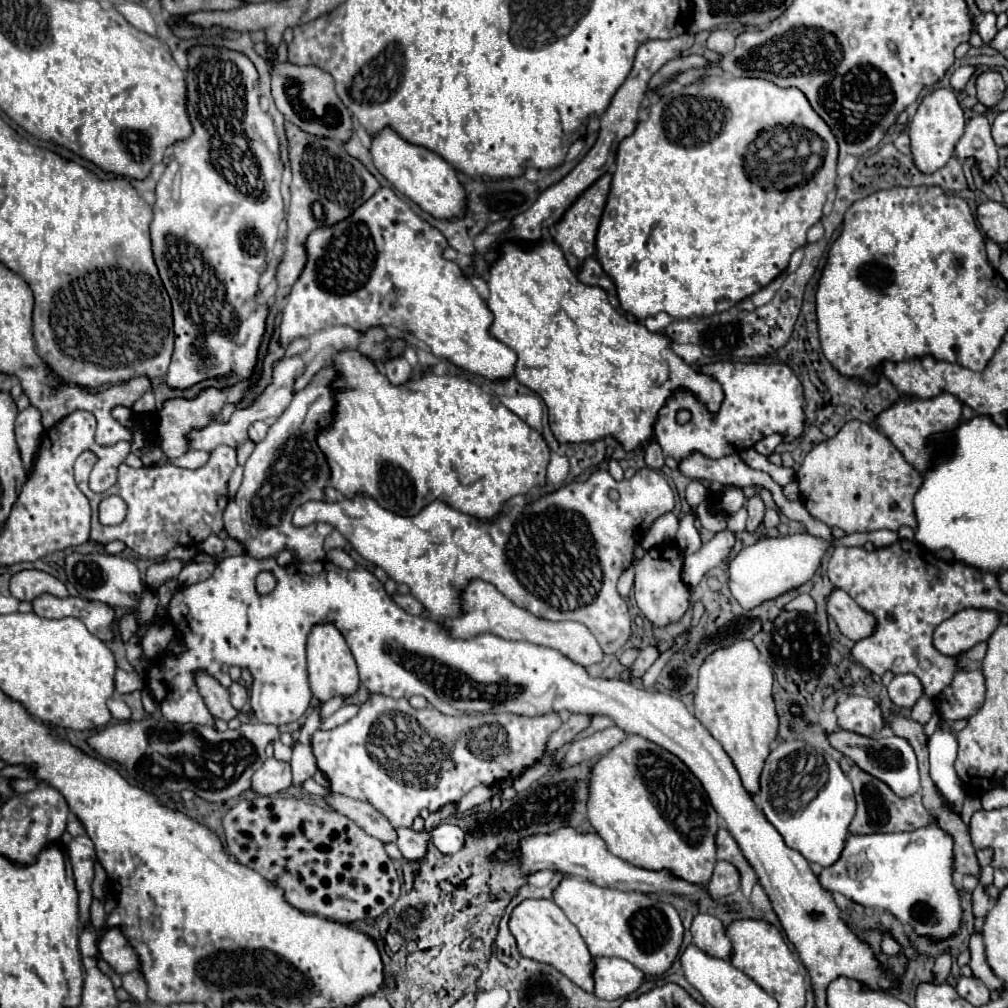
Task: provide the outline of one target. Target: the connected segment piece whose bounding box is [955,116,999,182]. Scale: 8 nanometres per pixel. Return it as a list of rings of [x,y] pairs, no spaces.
[[[975,116],[967,122],[965,134],[955,144],[955,156],[959,160],[975,158],[981,178],[987,182],[995,178],[995,174],[999,172],[997,146],[991,138],[991,124],[985,116]]]

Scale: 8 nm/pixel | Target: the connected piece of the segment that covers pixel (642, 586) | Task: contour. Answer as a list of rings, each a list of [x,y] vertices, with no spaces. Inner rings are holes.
[[[675,546],[671,550],[671,558],[667,558],[669,554],[663,552],[659,556],[651,556],[653,552],[647,552],[641,560],[637,560],[633,564],[635,568],[635,600],[637,600],[637,608],[641,610],[641,614],[653,624],[653,626],[667,626],[673,622],[679,622],[685,612],[691,608],[691,592],[689,586],[683,584],[681,580],[681,570],[683,570],[683,558],[679,548]]]

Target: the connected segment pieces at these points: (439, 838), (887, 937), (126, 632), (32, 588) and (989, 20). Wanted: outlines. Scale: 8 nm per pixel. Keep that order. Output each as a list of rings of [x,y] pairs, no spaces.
[[[441,824],[441,826],[437,826],[437,828],[433,828],[433,832],[431,832],[431,840],[433,840],[433,844],[443,852],[443,854],[455,854],[455,852],[459,852],[461,848],[463,848],[463,838],[465,838],[465,834],[463,834],[463,830],[459,828],[459,826],[455,826],[455,824]]]
[[[885,932],[885,934],[883,934],[881,950],[883,950],[883,954],[887,954],[887,956],[895,956],[895,954],[901,952],[901,946],[899,946],[899,942],[891,936],[891,932]]]
[[[127,612],[123,618],[119,618],[119,634],[121,640],[127,644],[133,638],[133,632],[137,632],[137,620],[133,612]]]
[[[23,570],[11,578],[11,594],[21,602],[33,602],[41,594],[53,594],[57,598],[67,598],[69,592],[63,582],[51,574],[39,570]]]
[[[985,12],[977,18],[977,32],[983,38],[983,42],[993,40],[997,28],[995,28],[995,14],[993,12]]]

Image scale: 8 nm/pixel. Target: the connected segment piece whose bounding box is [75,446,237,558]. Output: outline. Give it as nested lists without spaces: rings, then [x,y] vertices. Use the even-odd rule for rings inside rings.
[[[217,446],[211,452],[209,462],[199,470],[185,470],[177,466],[149,466],[149,468],[131,468],[127,464],[119,466],[117,484],[107,492],[93,492],[89,488],[89,475],[97,457],[91,451],[85,451],[75,462],[75,482],[83,488],[83,494],[91,502],[91,540],[99,544],[109,544],[113,540],[125,542],[131,550],[141,556],[159,558],[165,556],[177,544],[197,546],[205,538],[223,532],[223,512],[229,502],[227,498],[227,480],[237,466],[237,454],[231,446]],[[117,494],[127,502],[127,518],[117,526],[103,526],[97,520],[97,506],[103,498]]]

